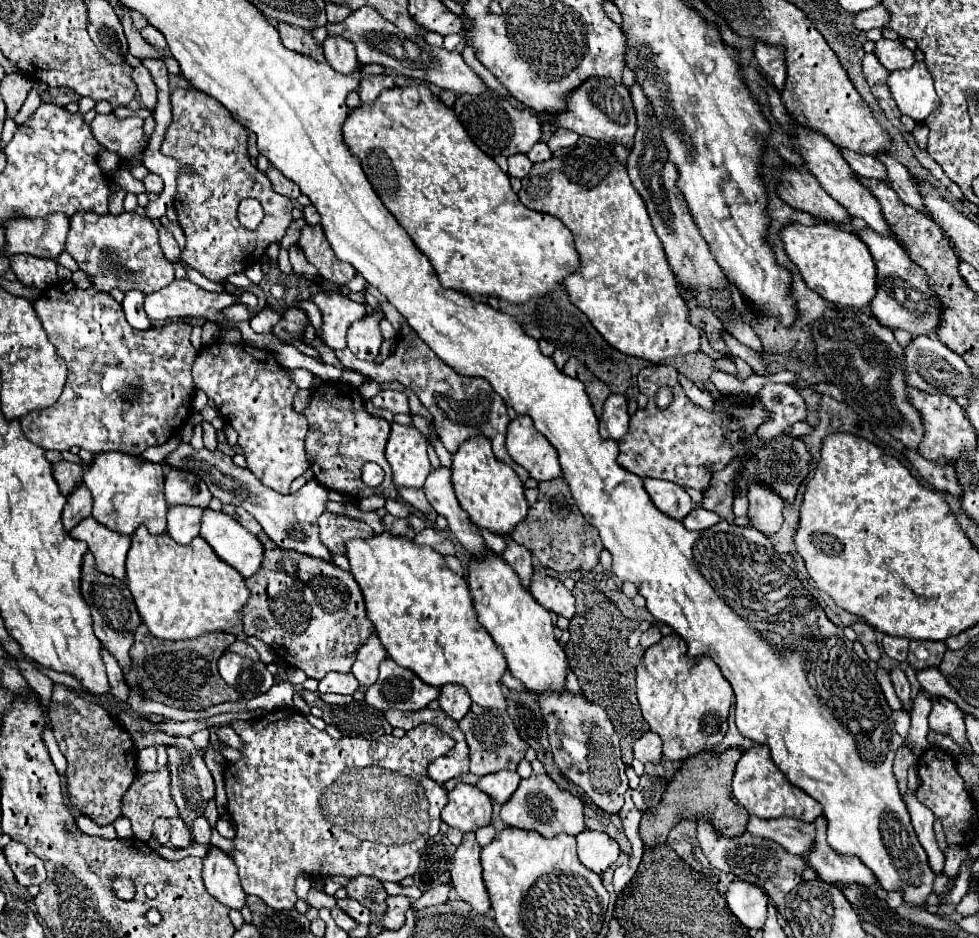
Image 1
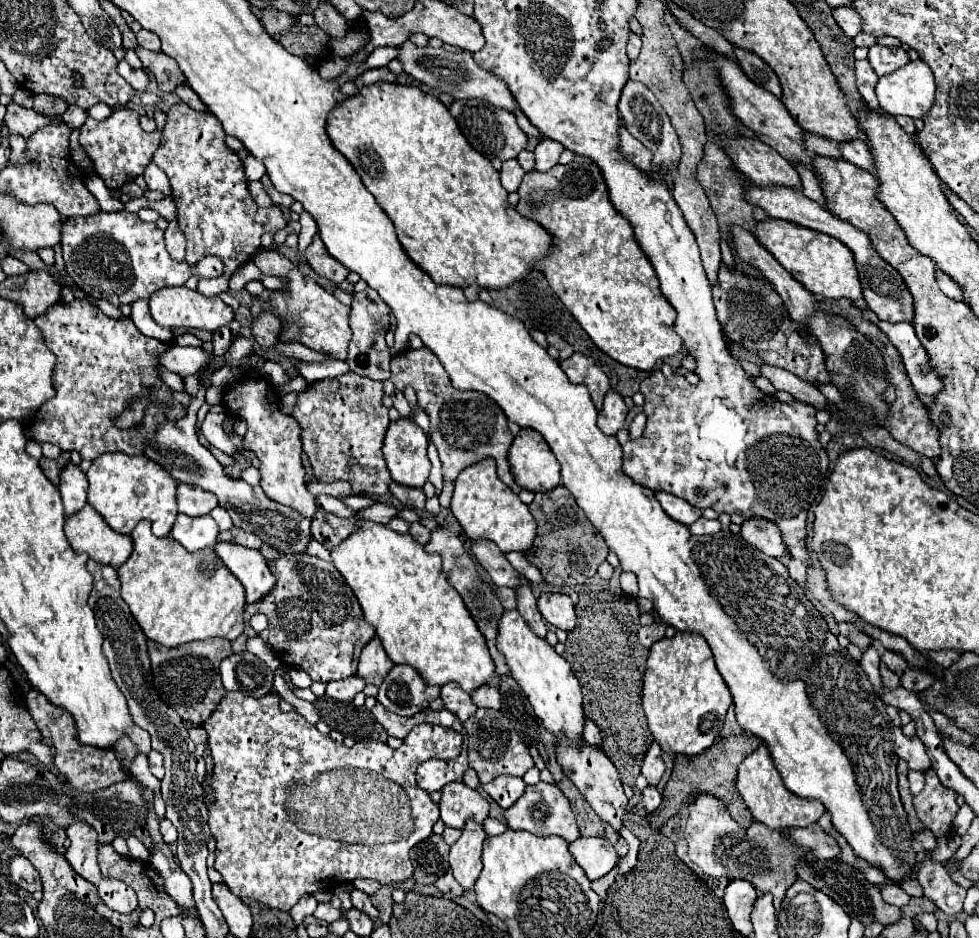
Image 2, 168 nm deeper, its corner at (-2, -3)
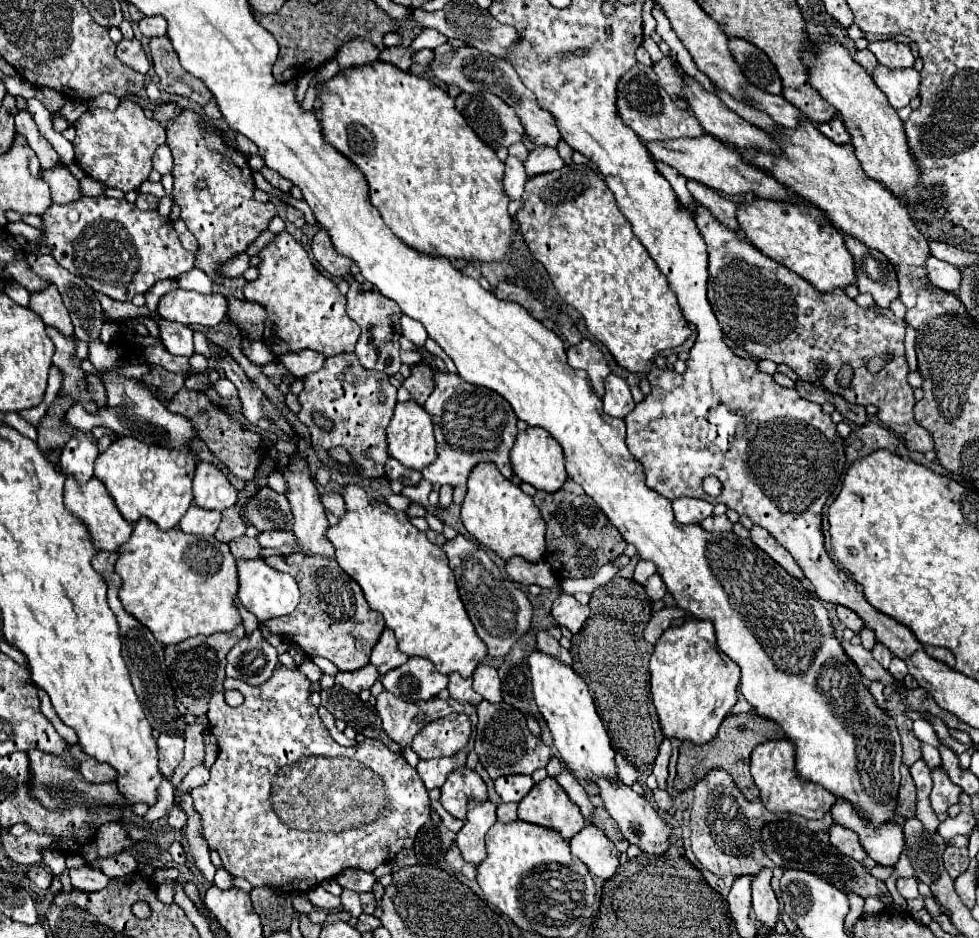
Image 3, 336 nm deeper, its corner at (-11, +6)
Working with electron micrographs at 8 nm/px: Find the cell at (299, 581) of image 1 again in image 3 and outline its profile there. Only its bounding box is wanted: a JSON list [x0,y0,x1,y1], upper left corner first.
[265,553,385,671]

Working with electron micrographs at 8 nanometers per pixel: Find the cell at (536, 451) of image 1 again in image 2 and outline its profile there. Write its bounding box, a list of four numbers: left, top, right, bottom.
[510,428,560,492]

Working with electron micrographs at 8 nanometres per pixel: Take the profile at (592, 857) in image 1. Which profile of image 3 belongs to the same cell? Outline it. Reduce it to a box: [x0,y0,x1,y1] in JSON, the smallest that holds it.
[569,825,619,879]

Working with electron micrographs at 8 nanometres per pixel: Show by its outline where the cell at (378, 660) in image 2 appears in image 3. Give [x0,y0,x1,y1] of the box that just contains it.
[371,629,409,675]

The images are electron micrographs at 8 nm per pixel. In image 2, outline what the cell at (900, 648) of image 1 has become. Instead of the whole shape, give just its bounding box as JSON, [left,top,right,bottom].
[882,650,906,676]

